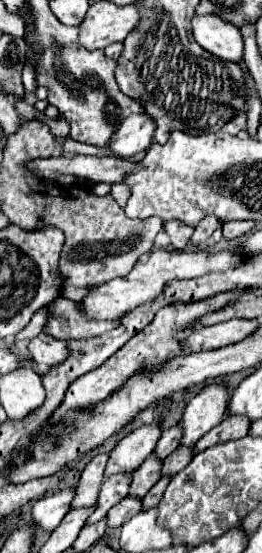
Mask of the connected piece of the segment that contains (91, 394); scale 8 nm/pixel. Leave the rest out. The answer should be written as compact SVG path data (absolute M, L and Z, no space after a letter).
M223 292L223 294L217 294L213 298L207 298L203 302L193 302L193 304L171 304L171 306L165 306L161 308L153 322L147 324L139 334L135 334L133 338L129 338L129 342L125 342L125 346L121 350L117 350L117 354L113 354L113 358L109 358L109 362L105 362L103 366L99 366L97 370L91 370L89 374L83 374L81 378L77 378L67 394L65 394L65 400L61 402L61 406L55 410L53 414L53 422L59 422L67 410L77 410L77 408L89 408L101 400L105 400L113 390L119 390L123 386L123 382L135 374L137 370L141 368L153 368L153 366L159 366L163 362L167 362L169 358L175 358L181 354L181 346L179 346L179 340L187 334L185 326L189 326L191 322L195 322L199 316L203 314L209 314L209 312L215 312L223 306L227 306L229 302L233 302L235 298L239 296L239 292Z

